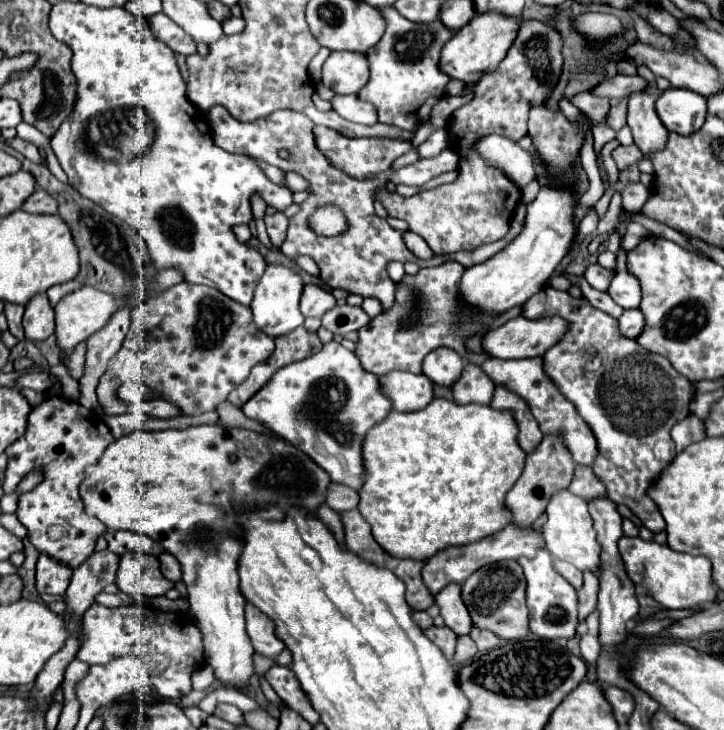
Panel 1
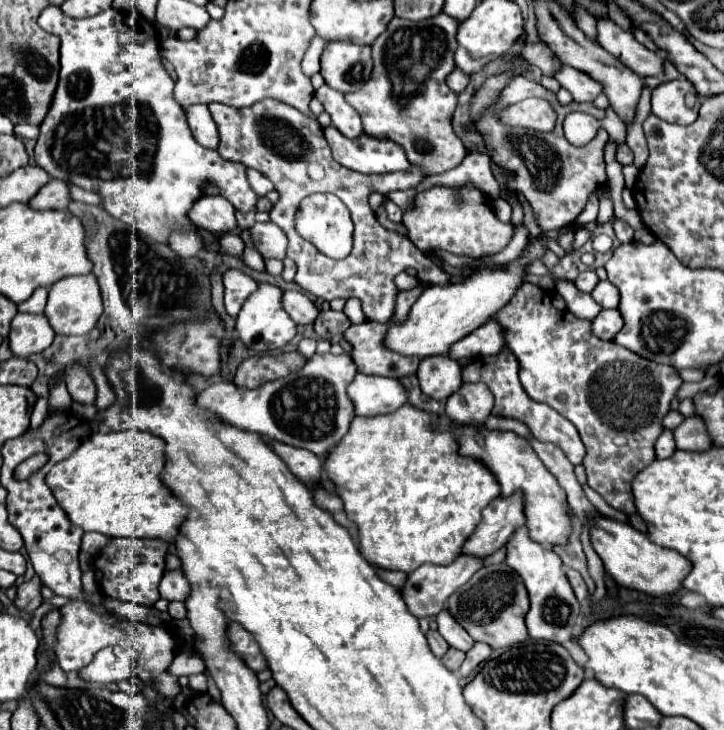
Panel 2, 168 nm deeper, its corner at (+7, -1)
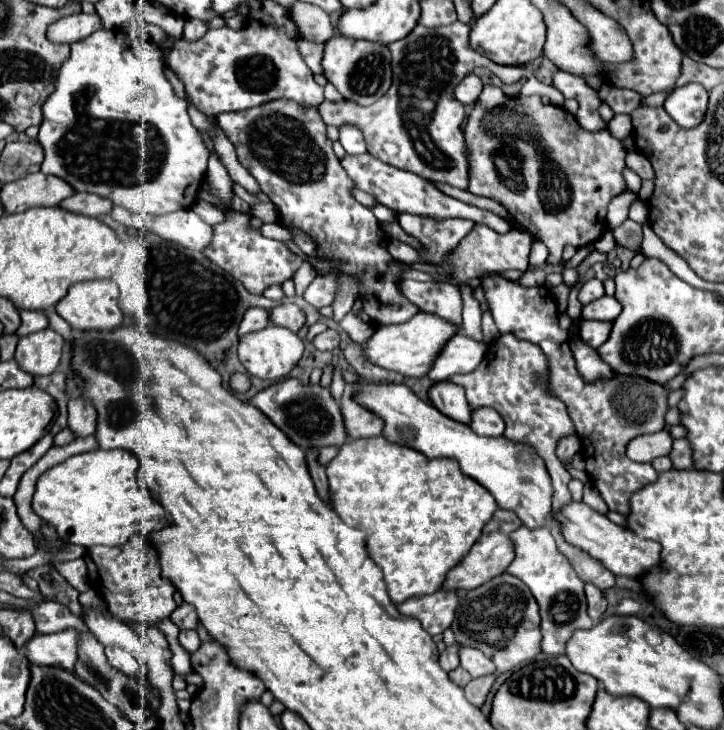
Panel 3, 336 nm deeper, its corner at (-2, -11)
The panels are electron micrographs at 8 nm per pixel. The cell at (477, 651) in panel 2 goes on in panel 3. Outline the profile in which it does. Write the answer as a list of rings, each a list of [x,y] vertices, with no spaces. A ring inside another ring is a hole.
[[[489,674],[489,676],[481,676],[481,678],[473,678],[467,686],[465,686],[465,696],[471,704],[475,706],[481,706],[485,702],[485,696],[487,692],[491,690],[495,682],[495,674]]]

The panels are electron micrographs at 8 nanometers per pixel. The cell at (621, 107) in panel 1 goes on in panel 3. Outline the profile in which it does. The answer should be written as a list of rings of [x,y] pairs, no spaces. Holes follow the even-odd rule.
[[[485,86],[467,118],[465,142],[469,144],[471,160],[469,192],[503,204],[517,222],[539,236],[549,248],[547,260],[553,264],[561,264],[561,252],[567,244],[575,248],[593,244],[607,230],[607,206],[627,188],[621,174],[627,152],[621,142],[611,136],[609,128],[589,132],[581,128],[565,108],[541,102],[539,96],[507,96],[497,86]]]

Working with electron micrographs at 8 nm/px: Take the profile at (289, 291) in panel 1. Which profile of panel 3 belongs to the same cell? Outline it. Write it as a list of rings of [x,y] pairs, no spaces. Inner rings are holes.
[[[269,324],[263,330],[249,332],[239,340],[239,360],[245,366],[245,370],[261,380],[279,380],[289,374],[289,370],[299,362],[303,354],[303,340],[291,332],[289,328],[281,328],[275,324]]]

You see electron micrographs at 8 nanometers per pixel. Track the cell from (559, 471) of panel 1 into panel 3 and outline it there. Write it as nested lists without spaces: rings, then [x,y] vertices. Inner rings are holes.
[[[497,510],[493,514],[491,522],[485,526],[481,538],[469,550],[469,554],[449,572],[443,588],[447,588],[447,590],[471,590],[471,588],[477,588],[477,586],[489,582],[491,578],[503,574],[507,570],[507,566],[513,562],[513,556],[515,556],[515,544],[513,544],[509,534],[513,530],[517,530],[519,526],[521,526],[521,520],[517,520],[515,512]]]

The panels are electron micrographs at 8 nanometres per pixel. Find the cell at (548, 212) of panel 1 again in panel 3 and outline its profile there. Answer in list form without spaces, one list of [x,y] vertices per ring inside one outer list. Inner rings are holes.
[[[417,312],[417,316],[413,316],[413,320],[409,320],[405,324],[391,324],[385,328],[377,328],[375,334],[365,344],[365,356],[381,368],[399,372],[403,376],[421,378],[431,370],[431,366],[435,364],[435,360],[443,352],[445,344],[455,334],[459,334],[459,330],[461,328],[457,324],[445,320],[437,314]]]

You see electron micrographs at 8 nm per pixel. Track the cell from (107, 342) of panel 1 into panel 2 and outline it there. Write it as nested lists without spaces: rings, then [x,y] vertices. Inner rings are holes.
[[[76,366],[76,368],[68,370],[66,384],[68,384],[68,392],[70,392],[74,402],[90,404],[90,406],[94,404],[94,400],[96,400],[96,384],[94,384],[92,378],[88,378],[86,368]]]

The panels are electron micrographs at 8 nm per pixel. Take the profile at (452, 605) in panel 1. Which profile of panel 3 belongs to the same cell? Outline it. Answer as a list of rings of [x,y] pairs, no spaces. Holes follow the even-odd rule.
[[[455,644],[459,648],[459,660],[461,660],[461,666],[473,676],[483,676],[483,674],[491,674],[495,672],[495,666],[493,662],[477,648],[467,648],[467,646],[461,646],[461,644]]]

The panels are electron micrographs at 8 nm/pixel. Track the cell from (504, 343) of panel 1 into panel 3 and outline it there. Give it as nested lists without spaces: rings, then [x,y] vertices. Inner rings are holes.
[[[463,334],[453,336],[453,340],[449,340],[449,344],[445,346],[445,352],[441,352],[441,360],[437,360],[437,364],[429,370],[429,378],[433,382],[439,382],[447,380],[449,376],[473,372],[485,358],[485,352],[485,342],[477,342]]]

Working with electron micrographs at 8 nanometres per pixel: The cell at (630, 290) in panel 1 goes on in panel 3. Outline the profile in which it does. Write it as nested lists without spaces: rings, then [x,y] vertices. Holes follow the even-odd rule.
[[[601,296],[599,300],[583,306],[581,316],[585,320],[615,320],[621,314],[621,304],[613,296]]]

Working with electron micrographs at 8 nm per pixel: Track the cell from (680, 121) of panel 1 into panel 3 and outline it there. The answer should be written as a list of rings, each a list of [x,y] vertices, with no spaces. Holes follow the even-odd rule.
[[[685,84],[681,88],[675,88],[663,108],[673,118],[675,124],[681,128],[695,128],[703,122],[707,112],[707,90],[699,84]]]

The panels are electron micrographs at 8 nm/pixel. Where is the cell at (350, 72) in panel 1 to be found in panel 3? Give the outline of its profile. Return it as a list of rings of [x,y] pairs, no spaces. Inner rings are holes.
[[[333,36],[325,42],[325,78],[343,94],[345,100],[353,100],[361,106],[377,102],[391,86],[391,56],[385,44],[373,44],[367,40],[349,40],[345,36]]]

